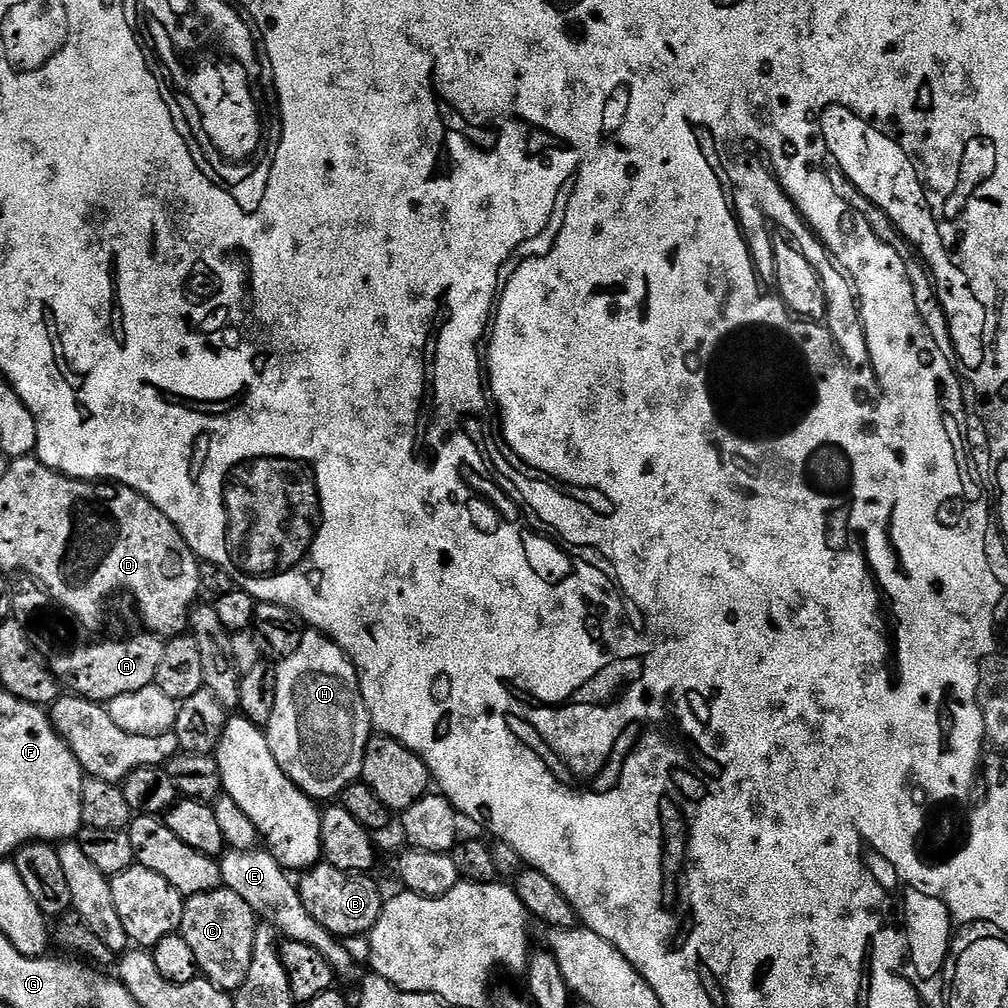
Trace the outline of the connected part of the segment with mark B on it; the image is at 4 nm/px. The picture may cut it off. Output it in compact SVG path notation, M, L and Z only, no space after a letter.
M326 862L307 869L299 877L298 887L302 906L306 906L310 918L325 928L331 936L360 936L372 931L378 922L378 914L384 909L385 897L380 896L380 888L372 881L371 875L362 872L343 872Z

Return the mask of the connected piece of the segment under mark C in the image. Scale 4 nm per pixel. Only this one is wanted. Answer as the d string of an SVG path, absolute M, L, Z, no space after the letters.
M221 886L218 890L187 897L178 933L186 938L194 958L198 958L200 976L216 988L235 994L250 974L250 958L254 950L254 934L258 917L254 909L234 890Z

